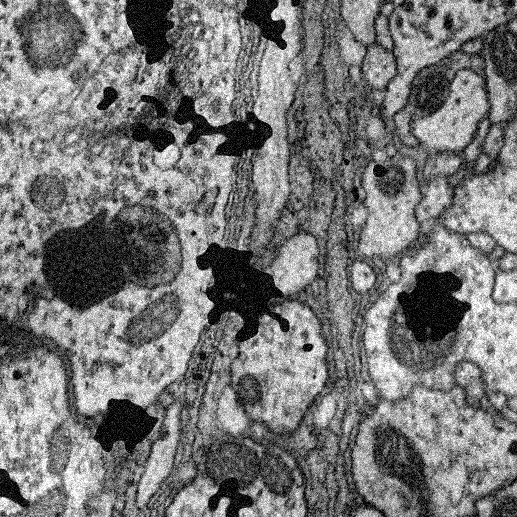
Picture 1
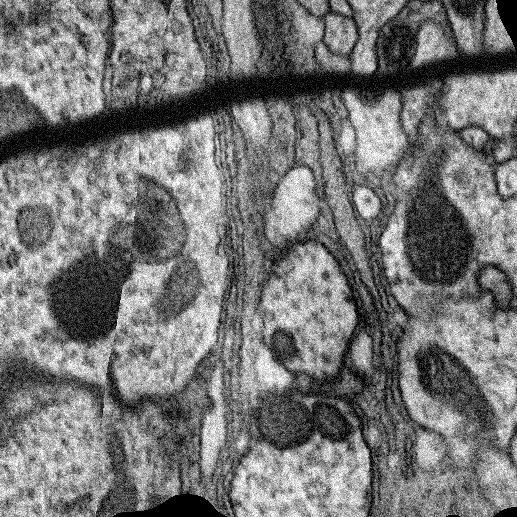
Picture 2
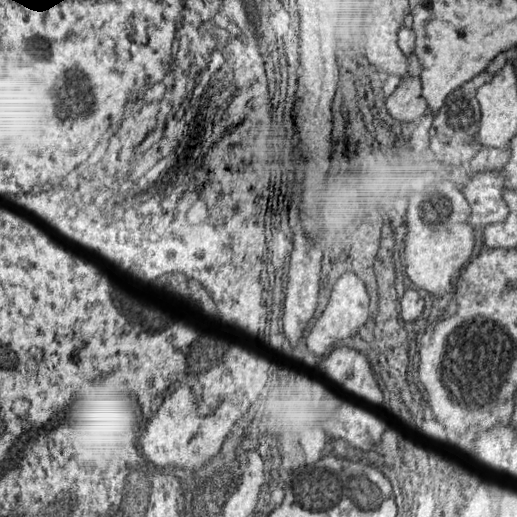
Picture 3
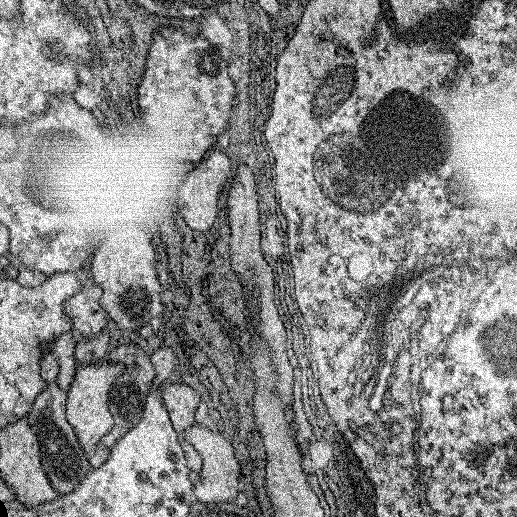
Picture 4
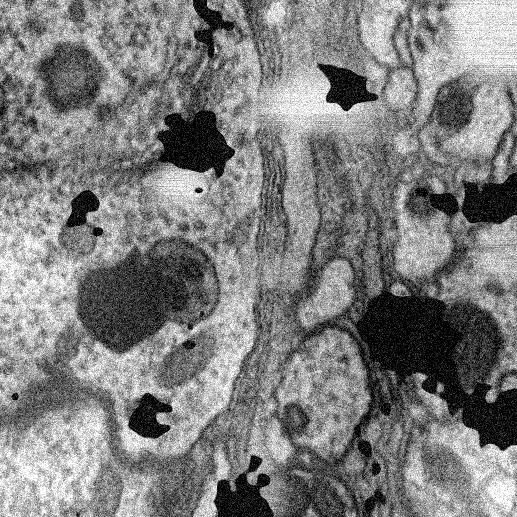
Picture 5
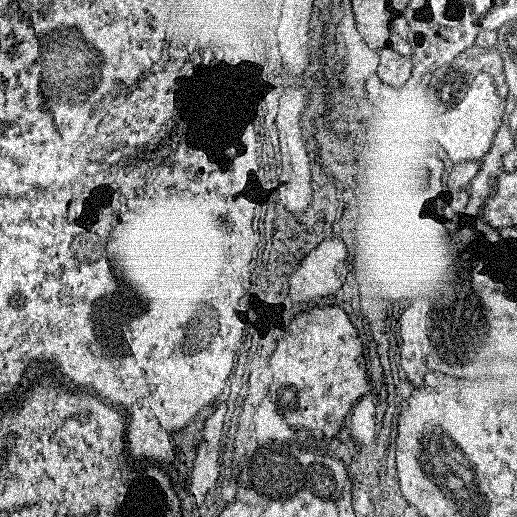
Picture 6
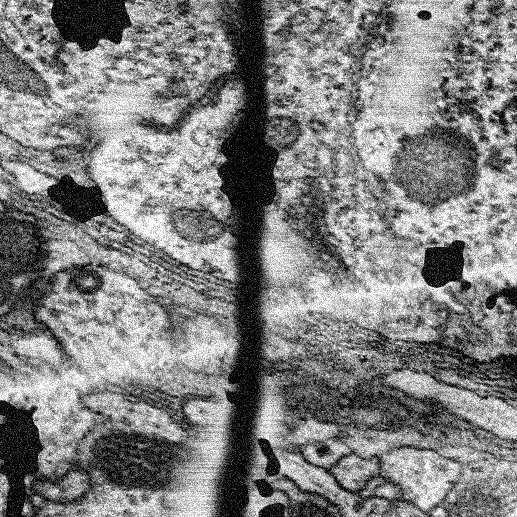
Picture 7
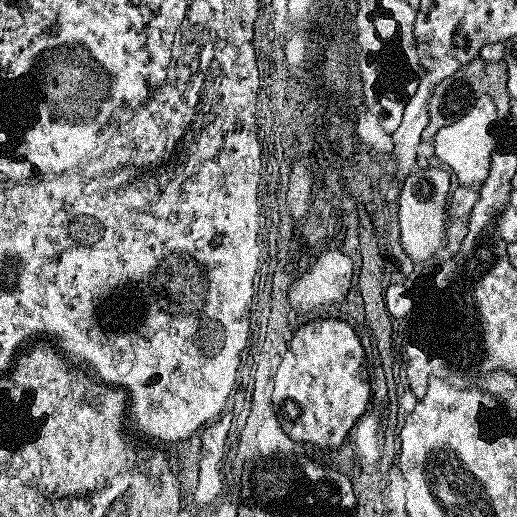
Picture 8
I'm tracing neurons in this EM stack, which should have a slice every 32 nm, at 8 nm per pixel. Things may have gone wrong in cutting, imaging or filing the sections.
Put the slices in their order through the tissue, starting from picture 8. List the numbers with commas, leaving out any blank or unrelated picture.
8, 7, 6, 2, 1, 5, 4, 3

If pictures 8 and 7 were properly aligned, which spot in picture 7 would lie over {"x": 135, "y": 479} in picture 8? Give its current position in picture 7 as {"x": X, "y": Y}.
{"x": 61, "y": 111}

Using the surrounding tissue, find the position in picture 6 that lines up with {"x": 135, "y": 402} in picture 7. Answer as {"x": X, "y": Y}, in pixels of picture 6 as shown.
{"x": 403, "y": 339}

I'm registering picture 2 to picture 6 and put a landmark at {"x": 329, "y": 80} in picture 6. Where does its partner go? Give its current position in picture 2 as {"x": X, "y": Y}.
{"x": 280, "y": 64}

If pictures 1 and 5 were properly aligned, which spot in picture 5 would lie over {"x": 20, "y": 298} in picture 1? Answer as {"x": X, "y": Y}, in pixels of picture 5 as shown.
{"x": 59, "y": 342}

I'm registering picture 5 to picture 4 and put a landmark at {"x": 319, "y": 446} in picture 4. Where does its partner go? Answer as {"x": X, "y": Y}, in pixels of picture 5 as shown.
{"x": 275, "y": 22}

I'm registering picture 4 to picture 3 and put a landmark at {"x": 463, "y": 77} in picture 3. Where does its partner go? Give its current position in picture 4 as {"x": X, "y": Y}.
{"x": 131, "y": 436}

